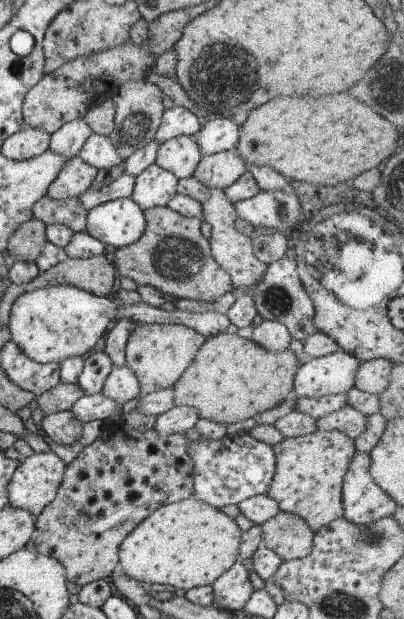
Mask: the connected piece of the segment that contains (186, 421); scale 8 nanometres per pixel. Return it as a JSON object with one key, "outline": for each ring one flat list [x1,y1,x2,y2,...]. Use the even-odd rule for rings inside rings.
{"outline":[[186,404,184,406,174,405,170,410,156,417,153,428,158,431,158,434,164,436,184,434,193,428,199,417,197,408]]}

